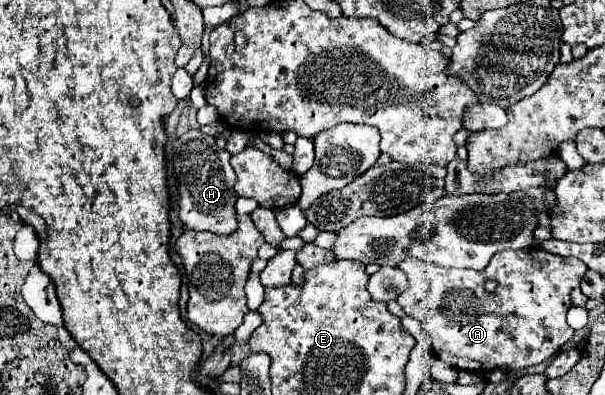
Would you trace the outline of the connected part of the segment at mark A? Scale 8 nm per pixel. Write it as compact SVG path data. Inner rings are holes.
M526 247L526 249L518 249L518 251L500 251L500 253L496 253L496 255L492 257L492 261L488 263L488 267L482 269L482 271L472 271L472 269L442 269L442 267L436 267L436 265L432 265L432 263L424 263L424 261L420 261L420 259L414 259L414 257L404 259L398 267L406 273L406 277L408 277L408 287L400 293L400 297L396 297L396 301L402 305L402 309L404 309L408 315L412 315L414 319L418 319L420 325L428 331L428 335L430 335L430 339L432 339L434 353L438 355L438 359L446 361L448 365L452 365L452 367L456 367L456 369L484 371L484 373L488 373L488 371L492 371L492 369L502 369L502 367L508 367L508 369L512 369L512 371L518 371L518 369L530 367L530 365L538 365L538 363L550 359L566 341L570 341L570 339L574 337L574 329L566 323L566 311L572 307L572 303L570 303L570 293L572 293L572 289L576 289L576 287L580 285L584 273L586 273L586 269L588 269L588 267L586 267L584 263L580 263L580 259L576 259L576 257L554 255L554 253L548 253L548 251L540 249L540 247L538 247L538 249L536 249L536 247ZM486 281L496 281L496 283L498 283L498 285L496 285L496 291L488 293L488 291L484 289Z

